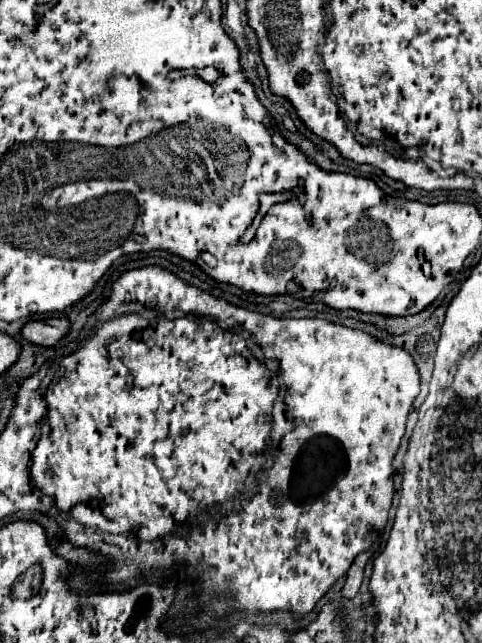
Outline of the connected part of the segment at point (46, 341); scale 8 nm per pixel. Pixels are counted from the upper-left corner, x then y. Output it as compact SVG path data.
M47 318L47 320L33 320L29 324L25 324L25 328L21 330L25 340L31 340L39 346L53 346L57 344L61 338L67 336L71 322L67 318Z

